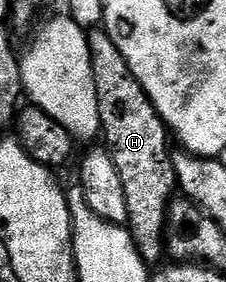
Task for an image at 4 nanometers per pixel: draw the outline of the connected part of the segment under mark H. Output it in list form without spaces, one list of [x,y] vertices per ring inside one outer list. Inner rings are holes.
[[[97,28],[91,31],[88,47],[90,64],[94,68],[94,88],[98,92],[103,145],[114,160],[114,168],[118,168],[118,176],[122,176],[122,189],[126,192],[126,229],[141,257],[153,264],[159,260],[160,253],[165,253],[168,204],[178,190],[173,153],[168,150],[170,131],[146,96],[142,84],[138,84],[134,72],[130,72],[126,56],[122,56],[118,44],[110,40],[107,30]]]

